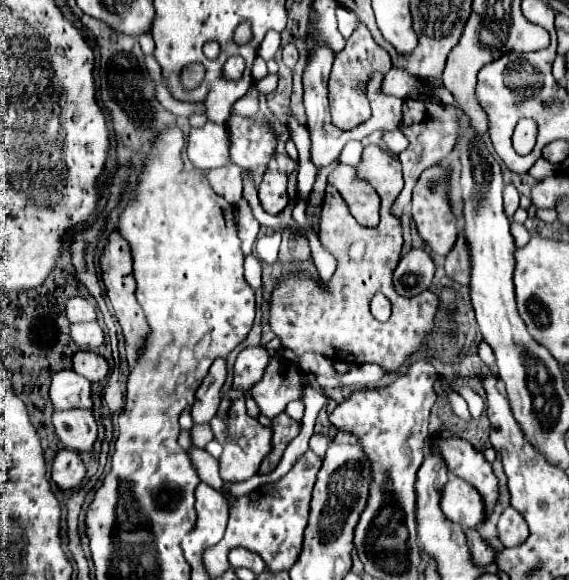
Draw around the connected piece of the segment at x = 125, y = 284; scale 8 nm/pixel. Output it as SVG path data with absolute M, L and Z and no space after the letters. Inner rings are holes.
M115 231L111 233L109 237L109 243L105 247L105 253L101 257L101 269L103 269L103 283L107 287L107 295L113 303L113 309L115 309L115 315L117 315L117 321L123 329L123 335L125 335L125 341L135 349L137 355L141 355L141 349L145 345L145 339L149 335L149 325L145 321L145 315L135 299L135 279L133 279L133 259L131 259L131 253L129 253L129 245L127 241Z

